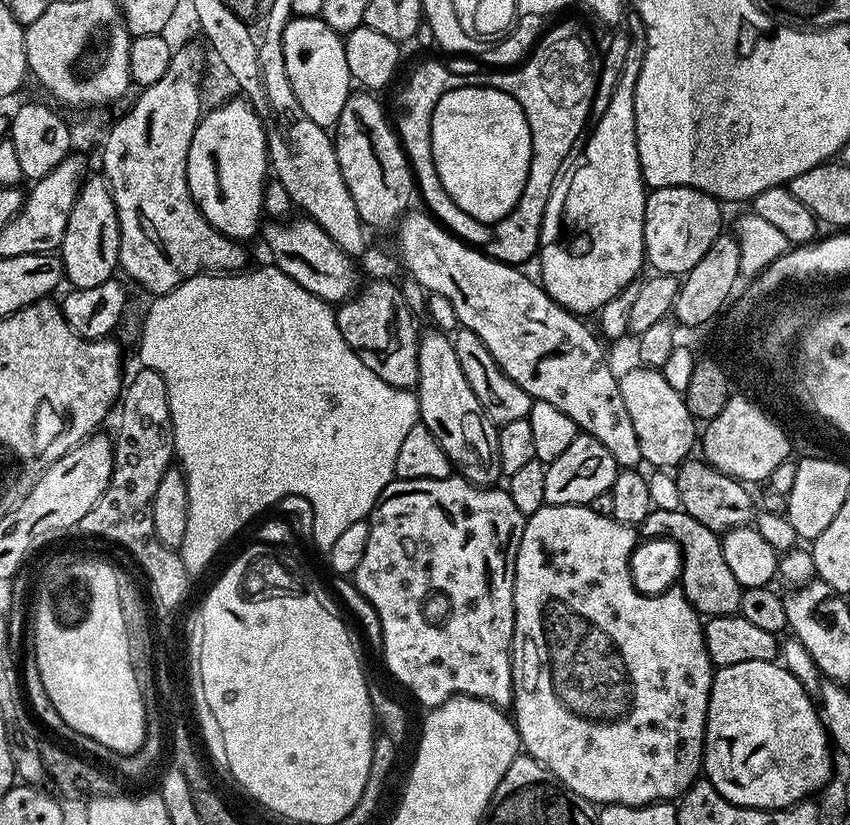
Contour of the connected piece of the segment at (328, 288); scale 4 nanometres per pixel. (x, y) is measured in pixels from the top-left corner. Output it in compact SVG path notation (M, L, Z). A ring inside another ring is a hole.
M307 218L289 219L287 222L268 222L263 225L262 237L268 252L272 255L271 263L280 268L298 286L310 290L320 300L326 300L336 306L349 299L357 291L356 268L353 257L344 251L318 226Z

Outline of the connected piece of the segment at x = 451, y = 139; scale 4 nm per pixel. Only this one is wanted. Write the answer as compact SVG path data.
M466 85L458 90L450 90L438 98L432 115L432 157L436 173L440 179L439 187L469 216L480 224L494 226L522 198L522 190L526 186L526 178L530 170L532 143L530 142L530 126L526 122L526 114L522 106L510 94L497 88Z

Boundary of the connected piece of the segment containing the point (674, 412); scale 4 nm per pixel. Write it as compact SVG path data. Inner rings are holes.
M635 366L619 377L622 402L630 414L638 446L642 446L642 461L656 470L672 470L693 455L692 447L698 444L697 421L687 408L685 397L670 382L666 382L659 368Z

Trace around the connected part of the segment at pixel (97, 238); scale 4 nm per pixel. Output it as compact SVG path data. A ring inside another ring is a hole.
M89 175L80 187L74 210L70 210L70 222L66 222L66 234L62 238L58 255L62 276L72 288L89 288L113 279L120 263L120 227L114 198L103 175Z

